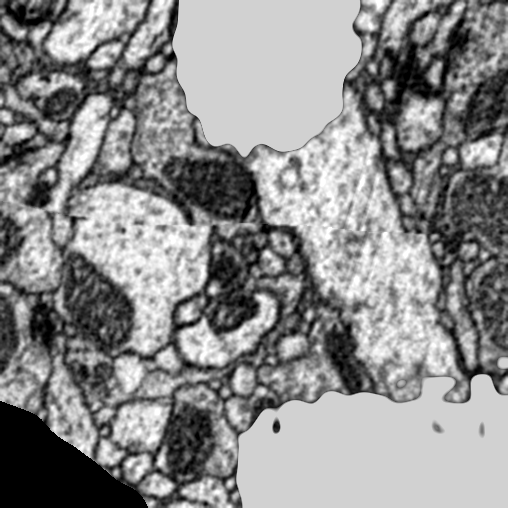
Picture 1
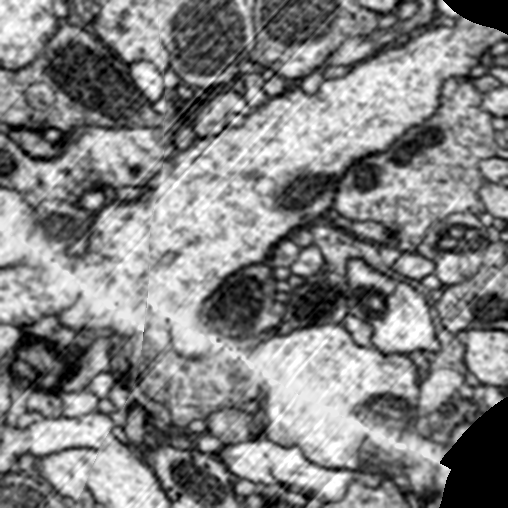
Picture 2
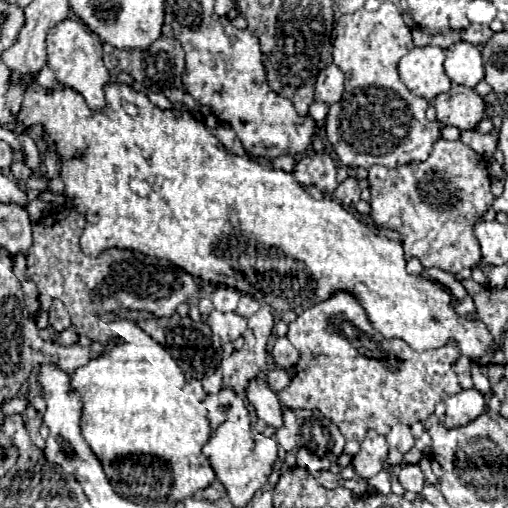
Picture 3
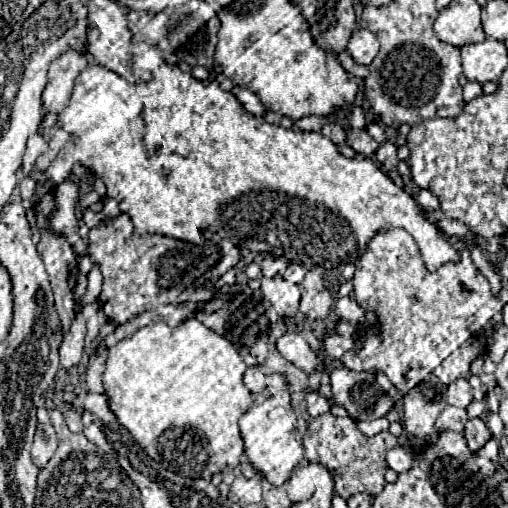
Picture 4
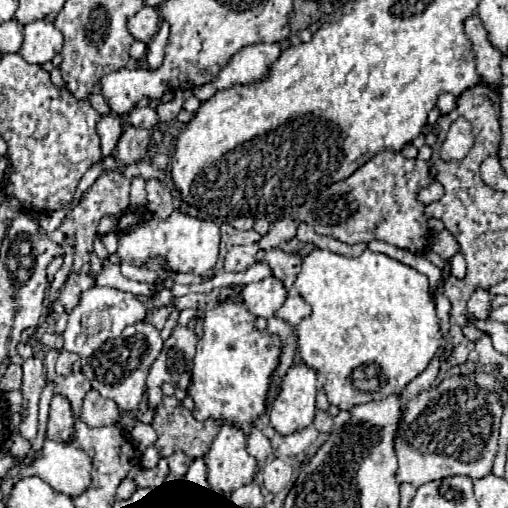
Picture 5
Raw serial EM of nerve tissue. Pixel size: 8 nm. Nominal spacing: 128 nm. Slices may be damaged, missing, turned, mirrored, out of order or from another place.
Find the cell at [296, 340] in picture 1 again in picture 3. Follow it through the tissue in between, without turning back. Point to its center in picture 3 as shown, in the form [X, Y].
[286, 356]

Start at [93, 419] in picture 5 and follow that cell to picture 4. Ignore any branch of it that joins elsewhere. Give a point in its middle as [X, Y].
[453, 419]

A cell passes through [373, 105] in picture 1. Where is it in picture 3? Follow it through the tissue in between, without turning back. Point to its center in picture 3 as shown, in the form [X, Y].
[226, 136]

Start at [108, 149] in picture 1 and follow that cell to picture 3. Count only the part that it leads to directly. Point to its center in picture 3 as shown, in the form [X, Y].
[70, 337]

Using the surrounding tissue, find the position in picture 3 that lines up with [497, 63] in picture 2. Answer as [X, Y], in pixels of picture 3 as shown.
[495, 386]

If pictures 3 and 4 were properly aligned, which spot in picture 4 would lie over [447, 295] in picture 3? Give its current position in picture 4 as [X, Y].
[495, 247]

